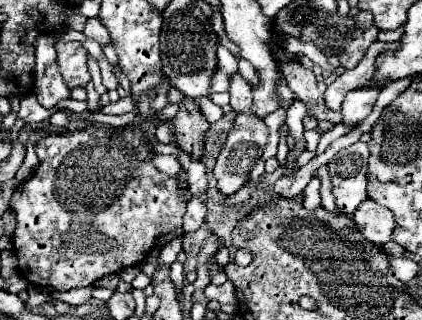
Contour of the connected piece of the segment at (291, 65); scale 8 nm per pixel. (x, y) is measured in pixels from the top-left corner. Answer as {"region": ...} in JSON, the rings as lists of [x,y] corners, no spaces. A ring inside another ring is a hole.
{"region":[[[297,59],[289,61],[277,61],[281,67],[281,73],[289,85],[289,89],[295,93],[297,99],[301,99],[309,111],[319,119],[319,121],[331,121],[331,123],[341,123],[341,111],[329,111],[325,107],[323,95],[317,89],[317,81],[311,69],[305,69]]]}

